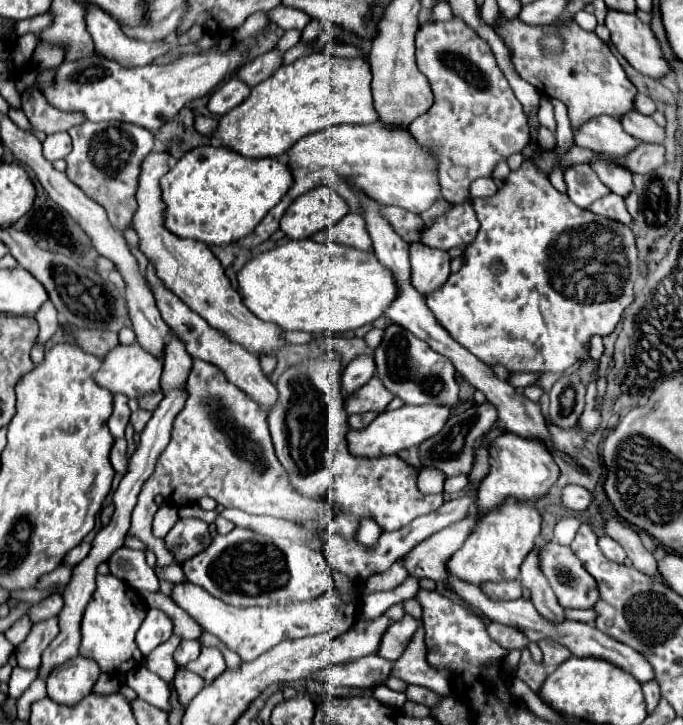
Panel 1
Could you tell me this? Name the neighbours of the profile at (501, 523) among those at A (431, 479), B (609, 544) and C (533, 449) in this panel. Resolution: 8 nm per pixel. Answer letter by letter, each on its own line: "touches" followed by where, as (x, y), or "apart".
A: apart
B: apart
C: touches (503, 503)

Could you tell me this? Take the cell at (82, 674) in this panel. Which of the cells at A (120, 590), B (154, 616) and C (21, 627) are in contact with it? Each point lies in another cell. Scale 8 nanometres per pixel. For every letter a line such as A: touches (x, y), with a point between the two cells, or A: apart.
A: touches (92, 660)
B: apart
C: apart

